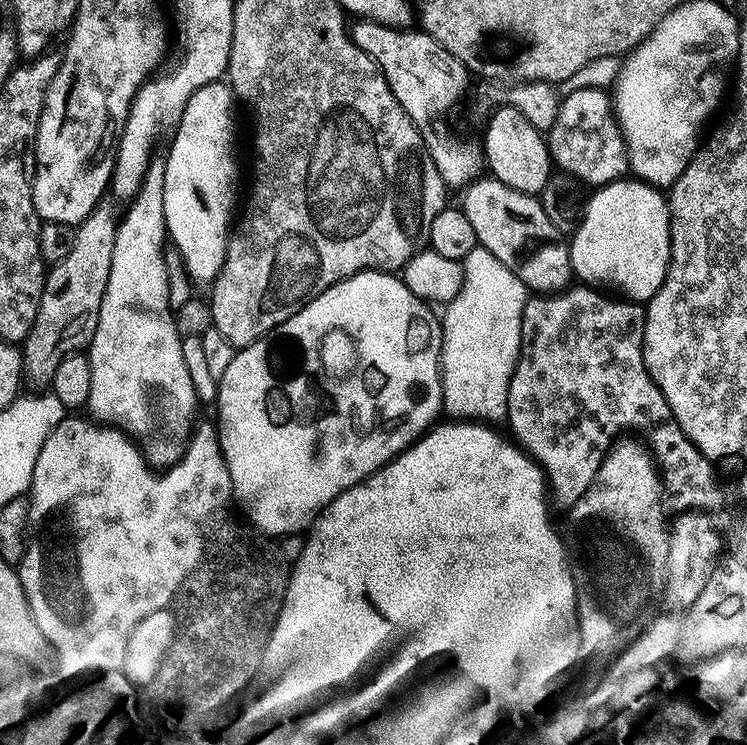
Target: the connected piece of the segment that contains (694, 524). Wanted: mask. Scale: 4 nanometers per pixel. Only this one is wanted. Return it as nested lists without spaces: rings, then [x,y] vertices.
[[[684,514],[670,532],[668,541],[667,582],[664,584],[662,604],[669,613],[678,614],[699,603],[706,582],[716,569],[722,555],[722,532],[712,525],[713,517],[708,514]]]

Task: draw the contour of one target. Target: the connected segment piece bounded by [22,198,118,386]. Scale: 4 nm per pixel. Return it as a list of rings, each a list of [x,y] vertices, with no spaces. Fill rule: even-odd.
[[[110,200],[98,201],[88,217],[75,225],[74,246],[70,246],[70,254],[47,269],[38,314],[22,345],[23,375],[28,384],[51,385],[58,362],[79,353],[92,342],[92,335],[98,326],[98,314],[102,310],[106,282],[110,278],[110,262],[114,258],[118,212],[116,216]]]

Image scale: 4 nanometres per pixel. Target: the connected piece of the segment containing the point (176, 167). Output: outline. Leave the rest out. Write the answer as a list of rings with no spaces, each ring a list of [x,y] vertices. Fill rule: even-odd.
[[[213,82],[193,92],[178,117],[176,137],[164,160],[164,221],[168,227],[166,236],[171,243],[172,240],[176,243],[189,278],[204,286],[211,285],[224,265],[230,229],[234,224],[232,211],[235,208],[237,211],[238,208],[236,179],[240,176],[240,168],[236,165],[236,120],[232,117],[232,104],[234,105],[232,89],[224,82]]]

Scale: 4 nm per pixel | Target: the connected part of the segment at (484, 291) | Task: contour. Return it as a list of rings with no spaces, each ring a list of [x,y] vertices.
[[[477,247],[466,254],[462,261],[464,284],[460,288],[460,293],[452,299],[452,303],[447,305],[445,316],[442,316],[442,335],[444,341],[440,347],[440,385],[444,391],[443,411],[449,412],[449,417],[455,418],[460,422],[496,422],[503,421],[508,415],[508,387],[512,381],[512,375],[516,369],[516,359],[520,357],[520,326],[522,324],[522,310],[526,302],[530,299],[530,289],[519,275],[509,265],[504,264],[498,258],[494,258],[492,252],[487,252],[485,248]]]

